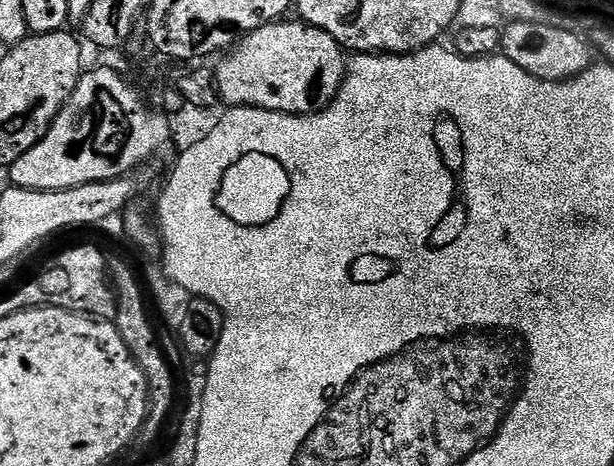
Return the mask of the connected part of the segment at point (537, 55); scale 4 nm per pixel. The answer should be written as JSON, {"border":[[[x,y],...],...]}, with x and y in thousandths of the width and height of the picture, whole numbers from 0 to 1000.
{"border":[[[842,45],[827,49],[818,62],[816,112],[878,172],[930,172],[945,163],[966,135],[964,97],[958,88],[956,97],[953,88],[948,75],[928,71],[927,64]]]}

